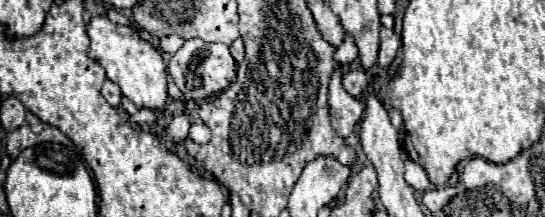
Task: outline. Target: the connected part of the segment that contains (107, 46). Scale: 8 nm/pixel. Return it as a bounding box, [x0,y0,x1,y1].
[87,16,169,112]

